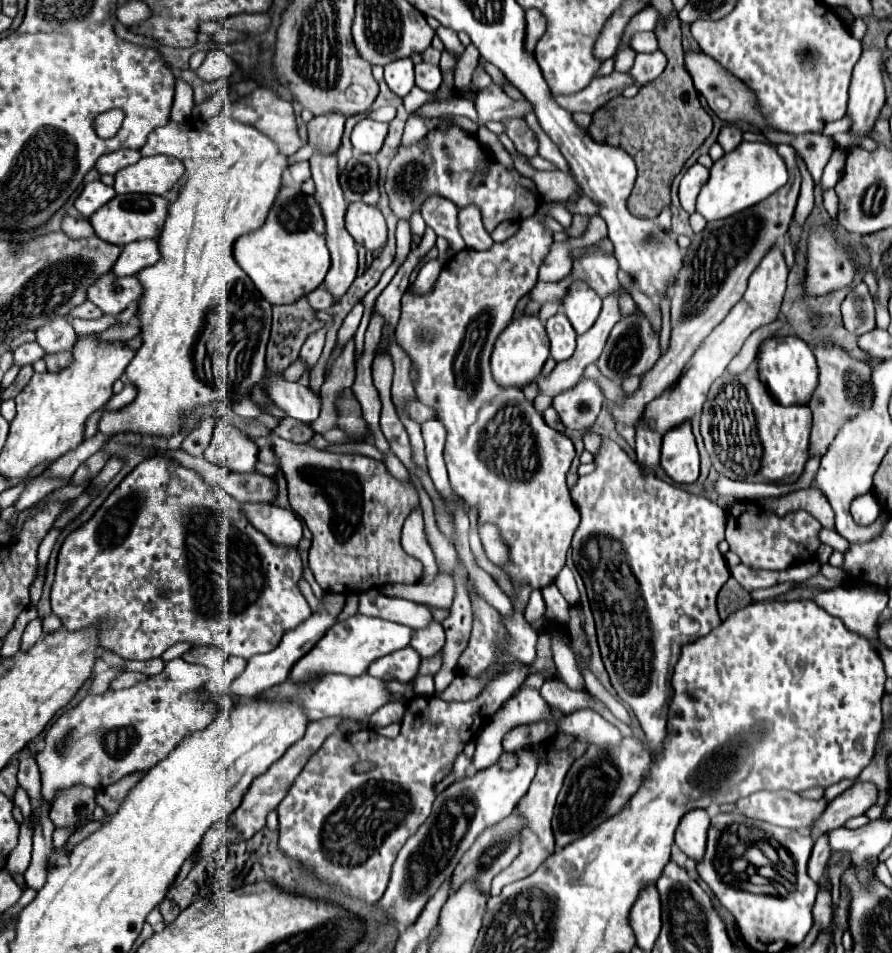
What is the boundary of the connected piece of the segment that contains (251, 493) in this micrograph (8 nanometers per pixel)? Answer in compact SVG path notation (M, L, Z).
M167 450L169 458L175 458L179 464L199 472L205 482L221 488L240 503L246 502L273 502L277 494L277 484L273 478L249 472L237 474L227 472L221 466L209 464L205 458L189 456L183 450Z

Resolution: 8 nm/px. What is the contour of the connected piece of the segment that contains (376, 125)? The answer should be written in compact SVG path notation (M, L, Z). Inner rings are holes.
M361 120L355 128L353 128L353 134L351 134L351 142L355 146L355 150L359 152L369 152L369 154L377 154L385 142L385 136L387 136L387 130L389 130L389 124L385 122L375 122L375 120Z

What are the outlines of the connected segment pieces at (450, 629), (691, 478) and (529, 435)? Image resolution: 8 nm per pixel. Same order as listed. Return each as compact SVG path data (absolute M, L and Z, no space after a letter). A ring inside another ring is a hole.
M461 564L457 576L455 576L455 584L457 584L457 596L455 602L451 606L451 616L447 620L443 620L443 628L445 628L445 636L447 636L447 644L443 648L443 666L441 670L435 674L435 694L443 692L449 682L455 678L457 674L457 660L461 656L461 652L467 648L469 644L469 636L471 636L471 602L469 596L465 592L465 580L467 570Z
M691 422L675 426L665 432L661 444L661 468L673 482L693 484L699 478L699 452L695 446L695 436L691 432Z
M543 202L537 212L525 218L511 238L505 242L495 242L489 250L461 250L453 258L447 260L447 266L441 270L435 286L427 294L415 294L411 290L405 292L401 300L401 318L395 328L395 338L399 348L411 358L413 368L417 370L415 392L417 398L435 408L437 420L441 420L447 428L447 444L445 444L445 464L449 472L449 484L455 494L459 494L467 506L477 510L479 524L495 524L501 540L509 550L509 560L503 566L503 572L509 576L513 586L513 596L509 596L513 604L511 616L501 616L501 624L505 626L505 638L499 642L499 660L503 662L523 662L531 664L535 660L535 644L537 632L523 618L529 594L533 590L541 590L551 584L561 568L565 566L565 554L571 546L573 532L579 526L579 512L571 502L569 488L565 484L565 474L575 458L573 442L549 428L543 416L533 408L533 404L523 396L523 390L503 388L499 386L489 368L489 358L493 344L501 330L511 322L513 310L517 302L531 292L537 282L539 266L543 264L549 248L553 244L553 232L541 224L541 216L549 214L549 202ZM419 332L433 332L431 342L419 340Z

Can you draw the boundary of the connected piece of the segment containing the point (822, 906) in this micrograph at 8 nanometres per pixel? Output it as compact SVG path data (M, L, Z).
M825 884L819 888L821 892L817 894L817 900L815 900L815 908L813 908L813 918L817 924L821 924L821 928L825 930L831 922L831 884Z

